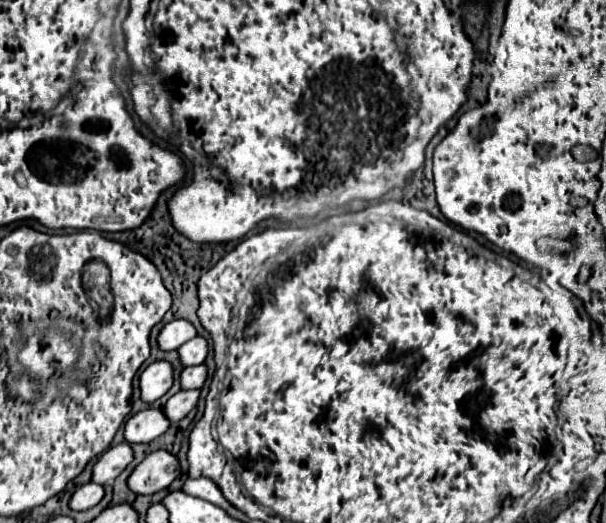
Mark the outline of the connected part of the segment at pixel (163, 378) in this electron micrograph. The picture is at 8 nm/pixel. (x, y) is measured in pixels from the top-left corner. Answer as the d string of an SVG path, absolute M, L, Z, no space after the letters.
M156 361L144 369L140 375L142 399L152 403L170 391L174 383L174 367L170 361Z

